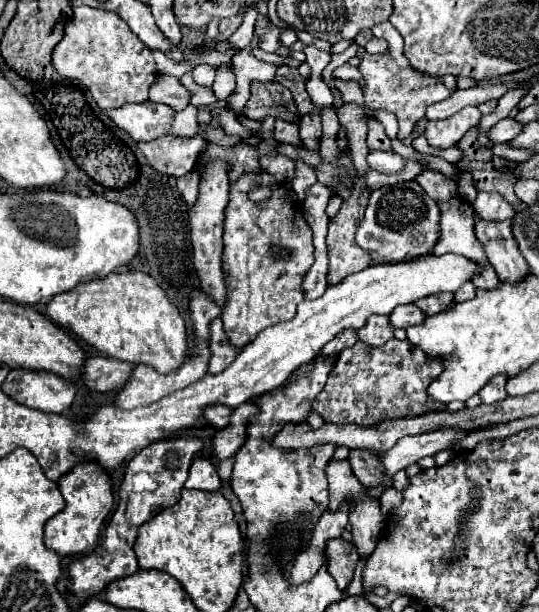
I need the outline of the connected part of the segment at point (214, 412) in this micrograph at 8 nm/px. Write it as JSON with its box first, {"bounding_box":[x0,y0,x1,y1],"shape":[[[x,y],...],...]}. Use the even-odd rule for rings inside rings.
{"bounding_box":[207,404,233,430],"shape":[[[215,404],[215,408],[207,408],[207,422],[213,424],[217,430],[223,430],[229,426],[229,418],[233,414],[231,408],[219,408],[219,404]]]}

